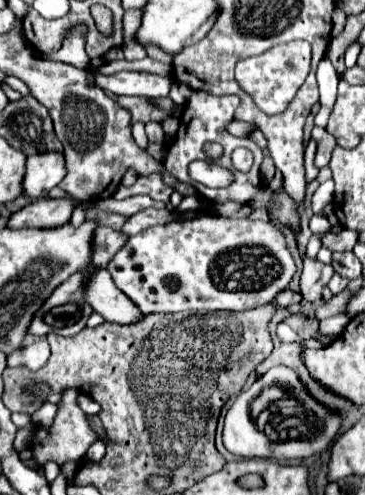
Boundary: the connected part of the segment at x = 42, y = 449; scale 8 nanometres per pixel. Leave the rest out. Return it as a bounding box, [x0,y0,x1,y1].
[31,389,99,465]

